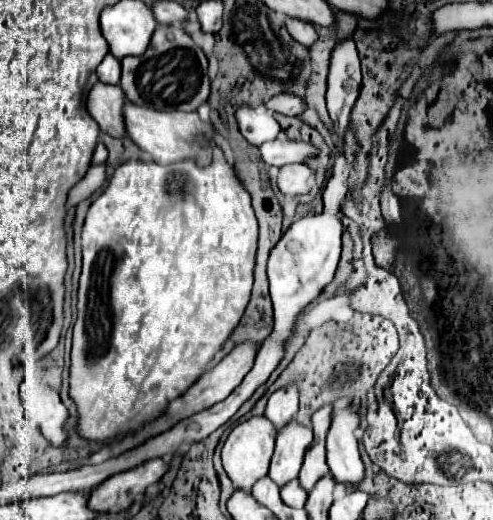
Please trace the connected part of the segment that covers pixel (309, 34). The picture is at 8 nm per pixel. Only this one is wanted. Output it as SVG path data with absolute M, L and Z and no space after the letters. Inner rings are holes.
M287 18L285 20L285 26L289 30L289 34L301 42L303 46L311 48L315 42L317 42L317 32L315 28L309 24L309 22L303 22L303 20L295 20L295 18Z

